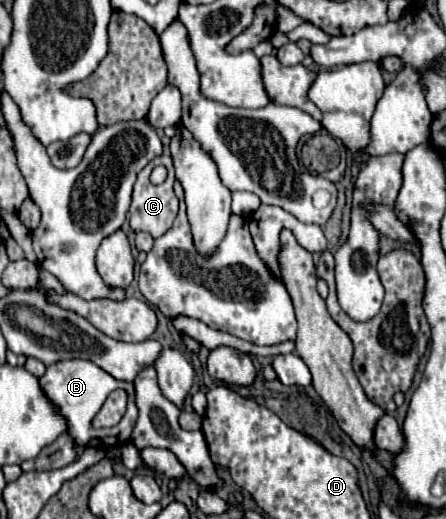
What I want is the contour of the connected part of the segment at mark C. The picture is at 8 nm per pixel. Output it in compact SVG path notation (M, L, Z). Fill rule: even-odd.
M162 154L162 156L158 156L158 158L154 158L152 162L148 162L146 164L146 168L138 174L138 180L136 180L136 184L134 184L134 192L132 192L132 204L130 204L130 226L132 226L132 230L134 232L138 232L138 230L142 230L142 232L148 232L150 236L154 236L154 238L160 238L170 226L172 226L172 222L174 222L174 218L176 218L176 214L178 214L178 198L176 198L176 194L174 194L174 164L172 164L172 158L168 156L168 154ZM158 164L164 164L166 168L168 168L168 178L166 178L166 182L164 184L160 184L160 186L154 186L154 184L150 184L150 172L152 172L152 168L154 166L158 166Z

